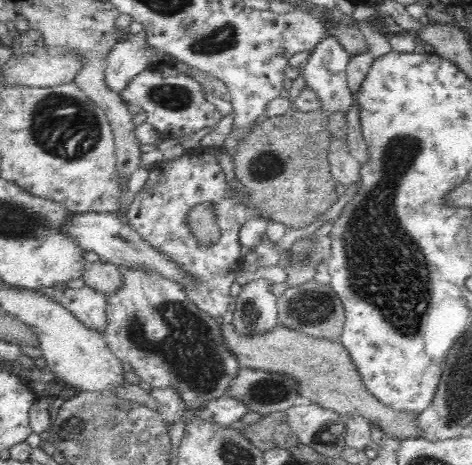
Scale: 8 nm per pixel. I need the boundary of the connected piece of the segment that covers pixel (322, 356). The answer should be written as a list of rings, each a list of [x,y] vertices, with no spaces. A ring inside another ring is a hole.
[[[223,324],[223,336],[233,354],[237,355],[241,367],[276,372],[296,378],[304,401],[339,412],[344,418],[361,416],[370,424],[380,426],[380,430],[386,436],[400,441],[424,436],[424,429],[418,422],[418,411],[395,409],[381,402],[362,381],[359,368],[340,340],[315,338],[282,325],[264,335],[252,335],[237,332],[232,324]]]

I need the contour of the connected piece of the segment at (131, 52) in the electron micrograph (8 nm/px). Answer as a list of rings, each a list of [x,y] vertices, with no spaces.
[[[146,33],[130,34],[124,42],[115,42],[106,54],[107,67],[104,69],[105,85],[120,95],[133,78],[158,57],[145,44]]]

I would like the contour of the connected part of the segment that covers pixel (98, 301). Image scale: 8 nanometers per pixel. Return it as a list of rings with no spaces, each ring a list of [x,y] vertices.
[[[69,285],[64,290],[46,290],[52,299],[66,307],[82,325],[89,330],[102,333],[107,322],[107,295],[88,285]]]

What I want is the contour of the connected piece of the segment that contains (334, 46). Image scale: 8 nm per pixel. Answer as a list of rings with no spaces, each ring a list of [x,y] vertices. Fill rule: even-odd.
[[[328,25],[327,35],[312,50],[312,54],[305,63],[302,76],[308,87],[312,87],[320,95],[324,113],[330,115],[342,111],[347,114],[353,101],[353,96],[347,85],[347,66],[352,55],[338,42],[338,37],[330,30],[331,27]]]

